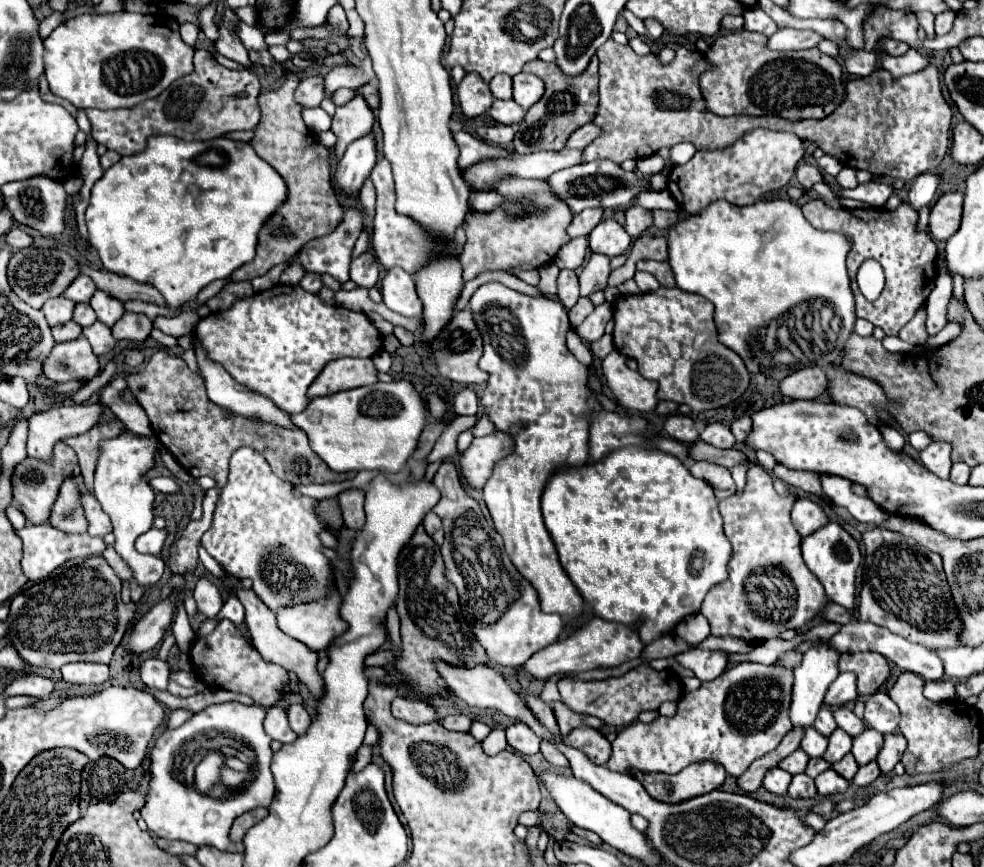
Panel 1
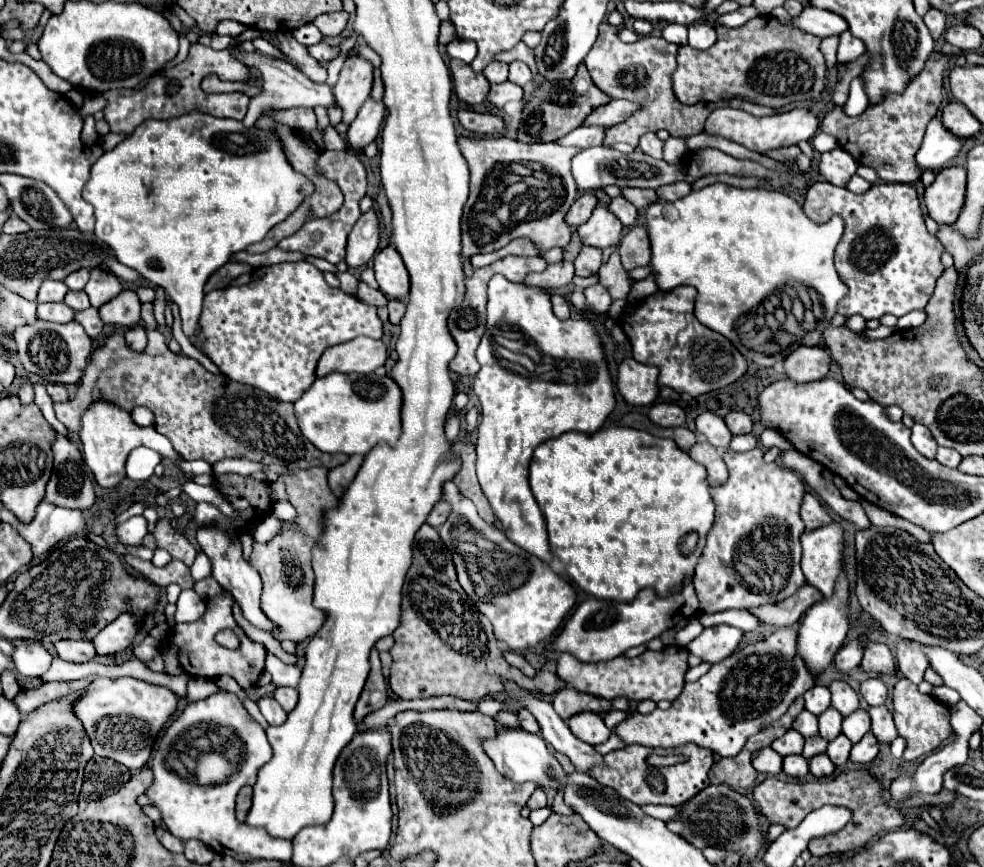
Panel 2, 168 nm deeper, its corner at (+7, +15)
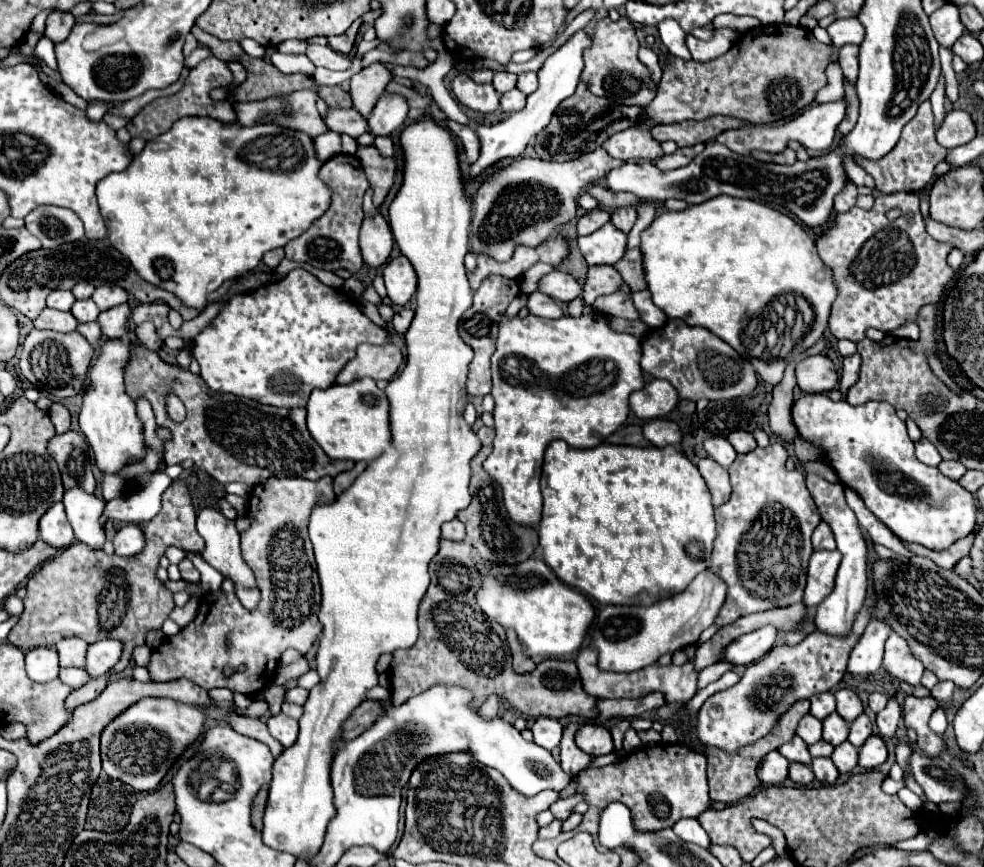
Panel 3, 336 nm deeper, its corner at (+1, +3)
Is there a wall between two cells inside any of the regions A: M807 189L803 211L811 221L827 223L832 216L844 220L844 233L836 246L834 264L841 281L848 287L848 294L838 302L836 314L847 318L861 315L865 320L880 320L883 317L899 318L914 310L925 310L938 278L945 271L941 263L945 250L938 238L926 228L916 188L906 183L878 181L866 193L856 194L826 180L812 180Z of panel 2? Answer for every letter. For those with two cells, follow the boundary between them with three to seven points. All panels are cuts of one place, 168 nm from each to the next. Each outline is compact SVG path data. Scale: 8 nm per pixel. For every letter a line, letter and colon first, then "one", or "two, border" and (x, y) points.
A: one

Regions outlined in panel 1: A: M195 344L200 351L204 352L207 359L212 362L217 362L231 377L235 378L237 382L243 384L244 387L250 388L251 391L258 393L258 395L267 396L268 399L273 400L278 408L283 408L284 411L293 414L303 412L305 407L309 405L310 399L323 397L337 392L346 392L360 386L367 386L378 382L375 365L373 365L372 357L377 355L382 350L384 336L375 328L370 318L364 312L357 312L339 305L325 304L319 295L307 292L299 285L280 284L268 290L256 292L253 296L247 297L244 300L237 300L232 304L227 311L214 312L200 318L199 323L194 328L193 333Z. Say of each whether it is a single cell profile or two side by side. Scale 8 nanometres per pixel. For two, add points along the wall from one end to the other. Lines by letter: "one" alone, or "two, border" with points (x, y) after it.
A: two, border (371, 358), (345, 356), (332, 359), (308, 386), (306, 394), (310, 398)

